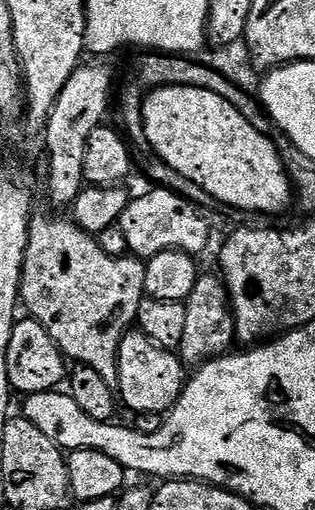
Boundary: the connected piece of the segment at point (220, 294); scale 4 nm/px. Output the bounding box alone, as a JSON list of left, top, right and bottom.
[178,273,236,367]

